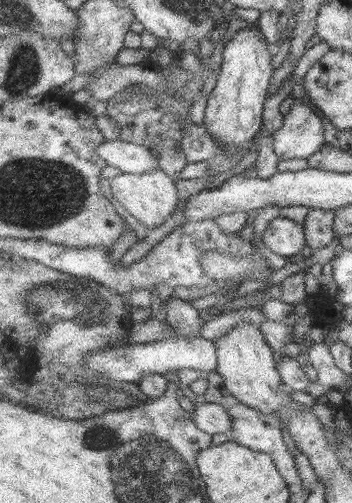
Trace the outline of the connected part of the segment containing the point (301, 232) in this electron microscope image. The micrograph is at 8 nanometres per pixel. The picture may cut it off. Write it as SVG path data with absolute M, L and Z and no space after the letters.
M282 216L272 220L264 231L264 245L284 258L300 254L307 241L305 225Z

